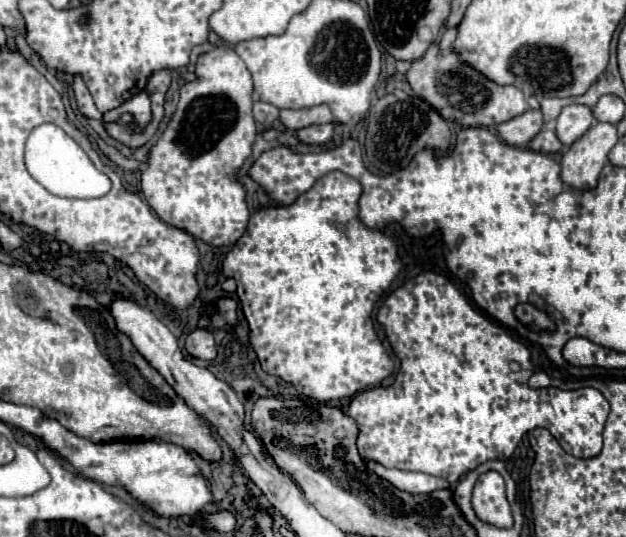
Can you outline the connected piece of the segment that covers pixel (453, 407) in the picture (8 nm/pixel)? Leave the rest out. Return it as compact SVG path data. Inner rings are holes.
M423 272L405 282L385 298L377 320L401 358L401 368L389 388L359 392L347 408L347 416L359 426L357 448L365 460L375 460L385 468L425 472L457 484L463 474L479 464L509 458L519 440L537 426L547 428L561 448L575 458L595 458L601 452L601 432L609 414L609 402L603 394L595 388L529 388L527 380L533 374L533 364L527 346L473 308L445 276ZM511 362L517 362L519 370L511 370Z

